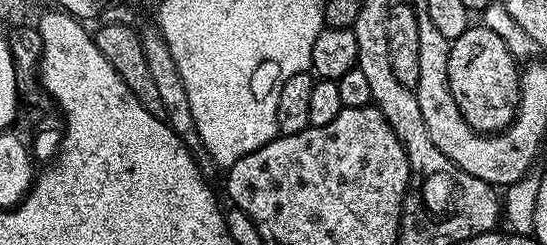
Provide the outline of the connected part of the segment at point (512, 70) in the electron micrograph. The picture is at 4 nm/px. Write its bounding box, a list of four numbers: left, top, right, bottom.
[448,24,522,135]

